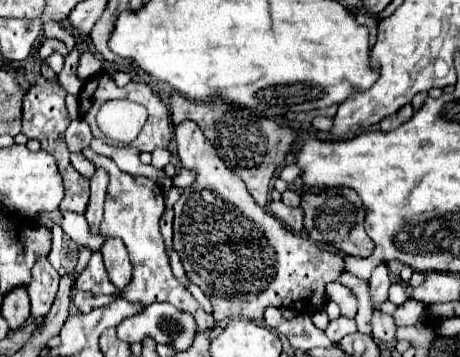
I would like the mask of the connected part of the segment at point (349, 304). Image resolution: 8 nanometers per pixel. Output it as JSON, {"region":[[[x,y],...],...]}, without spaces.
{"region":[[[331,282],[331,284],[327,286],[327,300],[337,302],[343,316],[355,318],[355,314],[357,314],[358,310],[357,298],[355,298],[355,294],[353,294],[349,288],[341,286],[339,282]]]}

